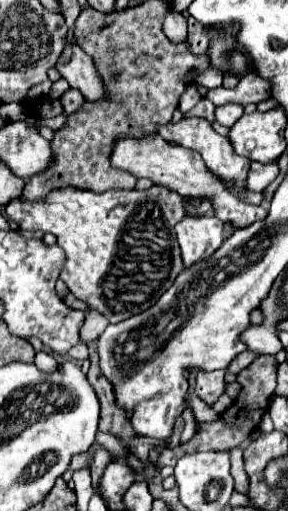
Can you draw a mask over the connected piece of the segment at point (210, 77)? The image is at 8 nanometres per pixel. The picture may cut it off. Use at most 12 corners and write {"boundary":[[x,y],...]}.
{"boundary":[[212,69],[200,73],[194,79],[194,85],[216,89],[222,85],[220,71]]}

